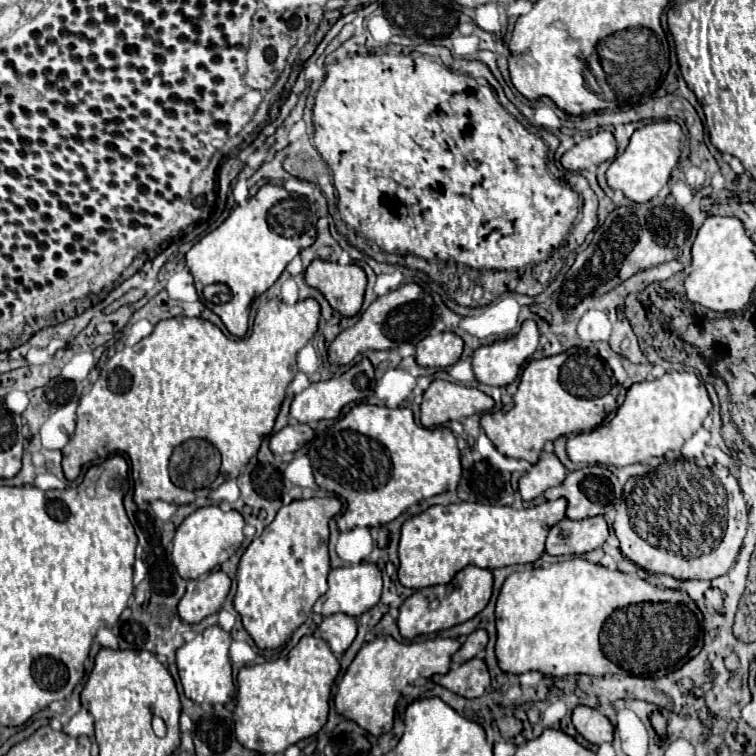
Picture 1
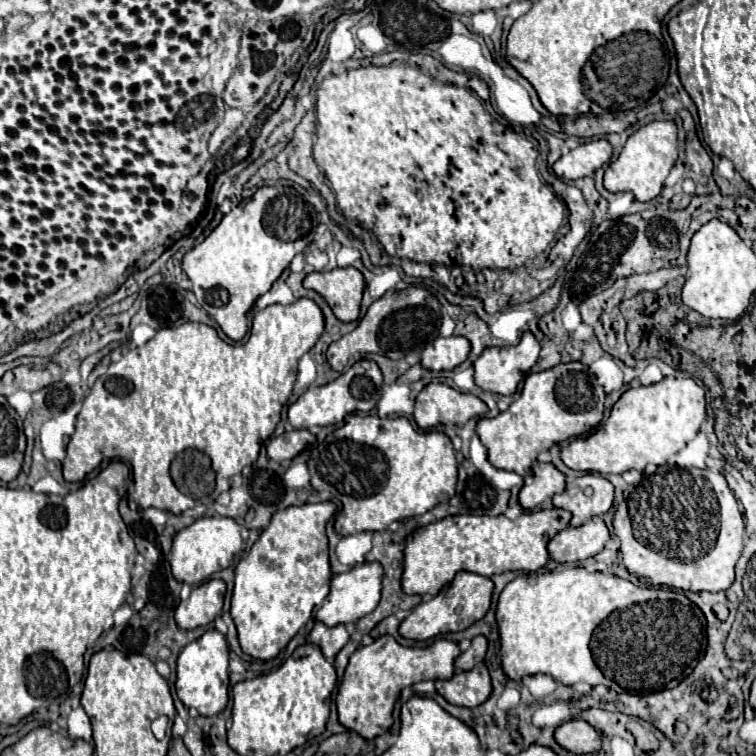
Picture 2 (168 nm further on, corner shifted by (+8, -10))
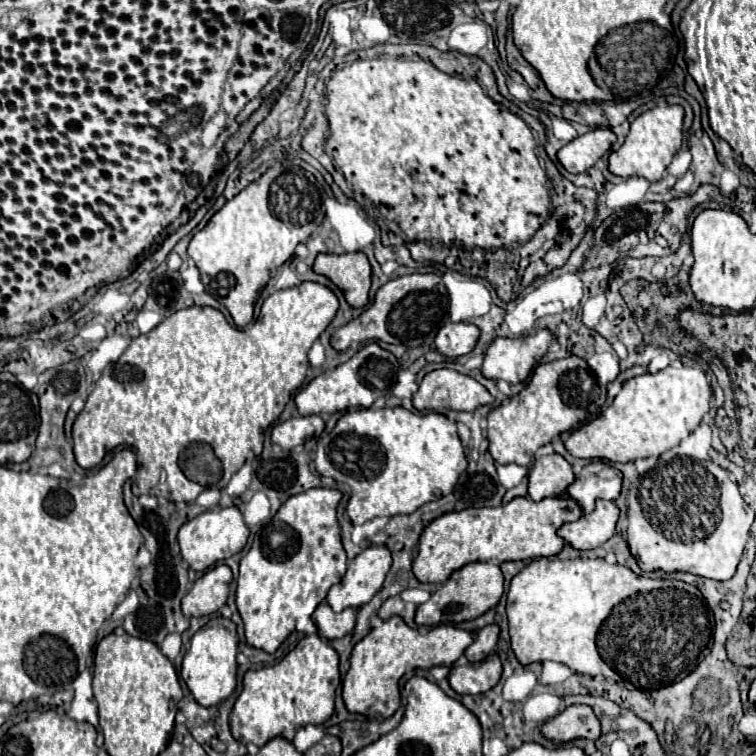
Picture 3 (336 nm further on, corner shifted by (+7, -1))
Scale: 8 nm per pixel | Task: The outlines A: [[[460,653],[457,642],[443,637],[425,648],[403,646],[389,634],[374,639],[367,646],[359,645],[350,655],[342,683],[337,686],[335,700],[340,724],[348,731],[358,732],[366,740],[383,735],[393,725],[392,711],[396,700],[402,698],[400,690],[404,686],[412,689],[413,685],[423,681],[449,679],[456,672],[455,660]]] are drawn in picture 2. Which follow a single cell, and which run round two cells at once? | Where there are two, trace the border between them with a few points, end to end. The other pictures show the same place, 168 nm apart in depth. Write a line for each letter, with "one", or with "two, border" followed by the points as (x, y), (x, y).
A: one

